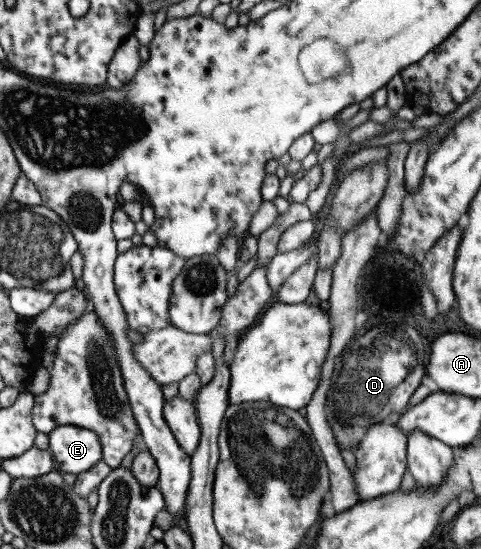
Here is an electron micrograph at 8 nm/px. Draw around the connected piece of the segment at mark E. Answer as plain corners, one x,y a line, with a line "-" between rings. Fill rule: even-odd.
58,426
50,431
47,437
48,451
54,455
60,473
81,474
102,459
101,445
93,431
76,426

